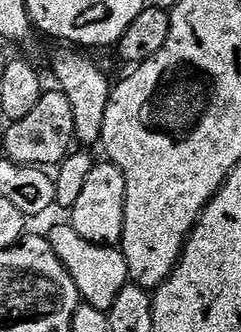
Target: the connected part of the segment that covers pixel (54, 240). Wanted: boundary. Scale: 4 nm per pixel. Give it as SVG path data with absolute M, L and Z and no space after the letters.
M72 224L51 227L47 231L47 237L55 256L59 256L71 280L75 280L75 288L81 293L82 303L108 312L111 304L115 304L118 299L119 292L130 285L129 269L123 252L117 246L100 246L91 240L83 240L83 236L75 232Z

